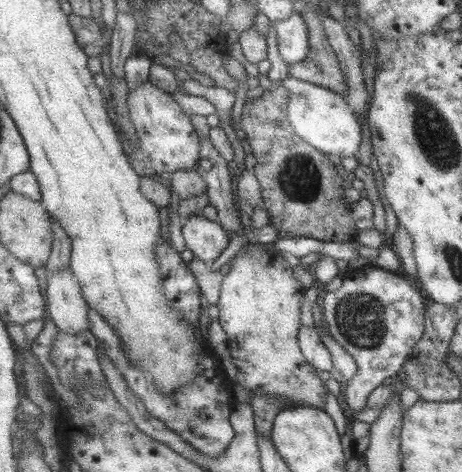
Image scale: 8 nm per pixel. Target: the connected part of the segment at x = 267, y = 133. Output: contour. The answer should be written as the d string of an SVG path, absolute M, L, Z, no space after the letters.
M281 85L263 90L260 97L247 100L242 109L239 129L246 139L256 164L251 172L260 185L264 208L268 211L269 225L276 230L277 240L288 237L312 237L320 241L353 242L357 230L351 215L351 205L344 200L343 180L335 172L335 159L311 147L292 128L287 118L288 91Z

